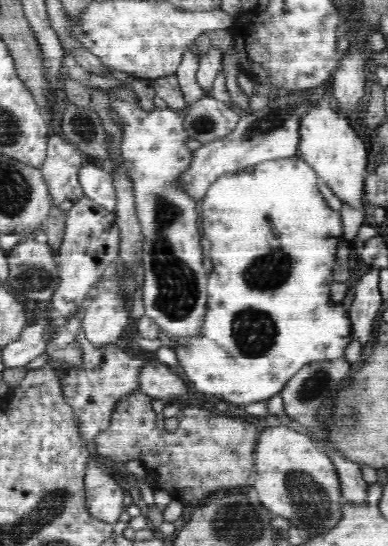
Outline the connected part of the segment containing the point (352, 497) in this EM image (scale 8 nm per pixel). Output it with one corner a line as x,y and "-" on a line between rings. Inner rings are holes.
330,448
327,450
337,466
345,502
356,507
368,505
369,485
362,477
360,465
355,465
344,457
335,454

